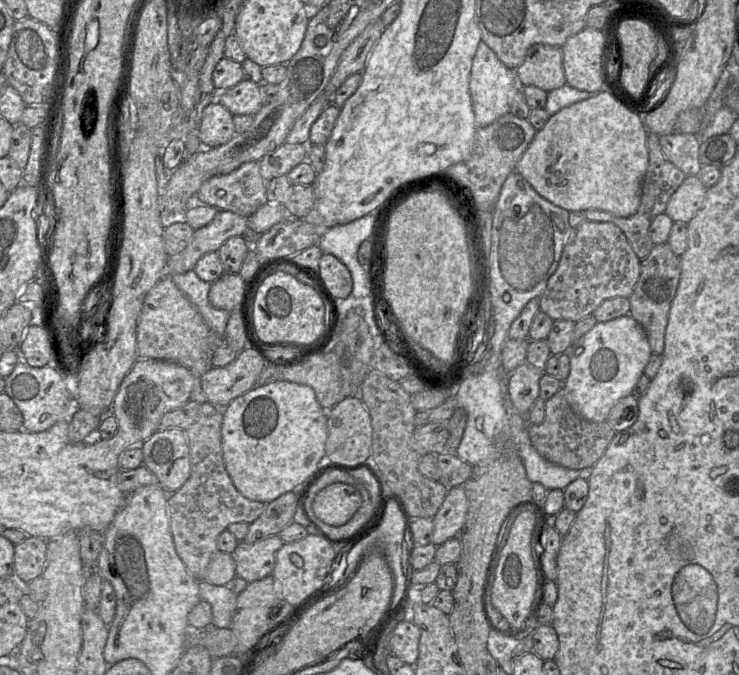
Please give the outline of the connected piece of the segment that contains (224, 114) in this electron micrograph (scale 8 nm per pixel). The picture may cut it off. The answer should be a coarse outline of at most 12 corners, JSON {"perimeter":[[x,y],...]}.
{"perimeter":[[220,103],[203,111],[199,139],[218,147],[235,136],[234,115]]}

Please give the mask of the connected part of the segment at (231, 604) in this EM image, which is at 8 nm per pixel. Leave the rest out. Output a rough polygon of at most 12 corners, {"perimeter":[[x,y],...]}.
{"perimeter":[[199,581],[200,600],[212,609],[212,626],[229,628],[237,595]]}

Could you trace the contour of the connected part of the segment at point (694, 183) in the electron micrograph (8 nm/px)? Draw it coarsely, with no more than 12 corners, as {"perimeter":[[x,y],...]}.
{"perimeter":[[697,175],[686,176],[664,212],[687,224],[701,208],[707,189]]}

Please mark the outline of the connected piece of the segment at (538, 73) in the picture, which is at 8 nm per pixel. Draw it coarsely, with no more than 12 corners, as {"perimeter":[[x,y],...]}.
{"perimeter":[[532,45],[514,72],[519,86],[566,84],[561,47]]}

